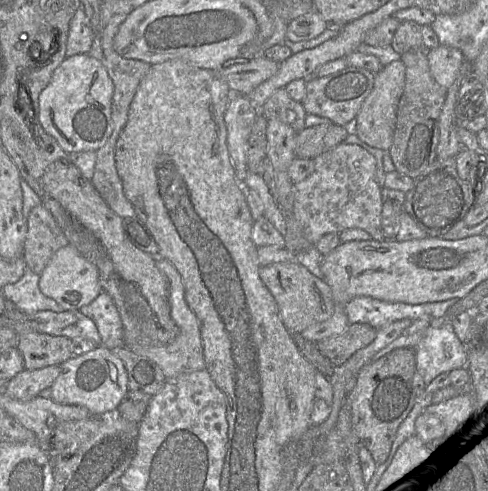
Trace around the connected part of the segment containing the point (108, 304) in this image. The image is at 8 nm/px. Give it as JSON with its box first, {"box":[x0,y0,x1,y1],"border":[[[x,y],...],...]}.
{"box":[79,292,124,349],"border":[[[101,292],[89,305],[79,310],[96,325],[101,345],[114,349],[124,345],[124,328],[112,297]]]}

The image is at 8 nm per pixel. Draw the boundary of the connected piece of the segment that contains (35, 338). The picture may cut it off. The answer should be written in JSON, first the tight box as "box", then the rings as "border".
{"box":[16,332,73,370],"border":[[[22,332],[18,334],[16,347],[23,357],[24,368],[28,370],[62,365],[73,356],[71,339],[64,336]]]}

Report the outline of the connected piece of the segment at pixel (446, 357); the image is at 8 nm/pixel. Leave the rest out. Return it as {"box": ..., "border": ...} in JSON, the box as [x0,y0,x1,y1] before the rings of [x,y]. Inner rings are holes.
{"box":[370,313,468,385],"border":[[[447,313],[445,317],[431,320],[430,325],[420,332],[411,335],[400,335],[377,352],[370,361],[376,361],[398,348],[412,348],[415,351],[416,372],[423,377],[426,385],[442,373],[449,373],[453,369],[466,367],[468,362],[468,347],[455,334]]]}

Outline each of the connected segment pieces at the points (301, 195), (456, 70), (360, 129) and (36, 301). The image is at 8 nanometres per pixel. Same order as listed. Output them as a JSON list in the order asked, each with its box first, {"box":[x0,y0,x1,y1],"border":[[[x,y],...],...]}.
[{"box":[294,141,384,245],"border":[[[344,141],[315,157],[313,163],[313,172],[294,184],[294,214],[302,226],[305,238],[314,245],[325,234],[358,228],[368,232],[373,240],[384,240],[381,230],[382,187],[376,181],[375,157],[361,146]]]},{"box":[427,45,465,89],"border":[[[444,45],[427,49],[427,59],[433,78],[446,89],[450,88],[459,76],[465,61],[459,49]]]},{"box":[356,59,405,149],"border":[[[401,59],[392,61],[375,73],[373,88],[356,115],[356,134],[369,146],[390,149],[396,125],[397,108],[405,86],[405,65]]]},{"box":[2,268,64,314],"border":[[[26,268],[24,275],[15,283],[2,289],[5,299],[12,301],[25,314],[39,311],[63,312],[64,309],[39,289],[39,275]]]}]

